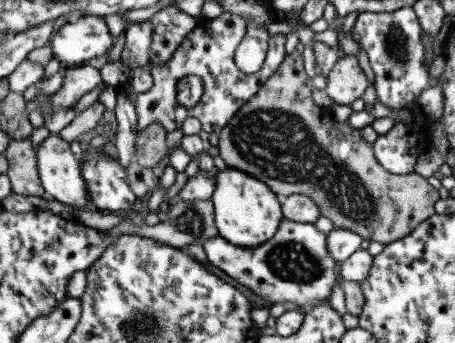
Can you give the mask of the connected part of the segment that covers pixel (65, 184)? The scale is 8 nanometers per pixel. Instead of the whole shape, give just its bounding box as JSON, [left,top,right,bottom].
[36,133,92,210]

